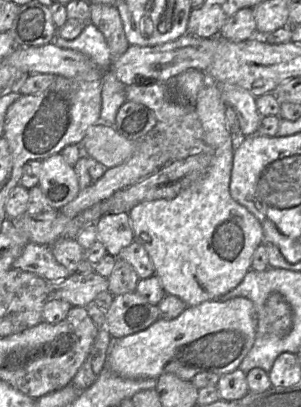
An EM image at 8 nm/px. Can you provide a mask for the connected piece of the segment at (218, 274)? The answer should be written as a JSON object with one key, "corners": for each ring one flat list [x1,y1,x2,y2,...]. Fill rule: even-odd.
{"corners":[[210,81,193,103,203,129,203,146,213,151,205,174,172,199,144,201,128,212,134,240,147,251,166,295,179,297,187,306,214,300,234,289,251,269,254,251,264,243,258,219,230,195,237,138,227,127,226,106,219,86]]}

